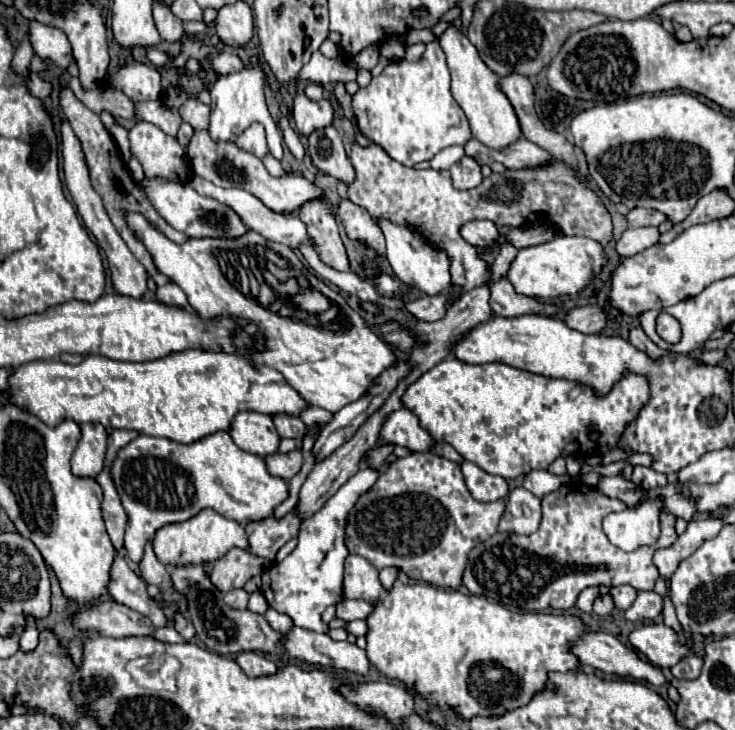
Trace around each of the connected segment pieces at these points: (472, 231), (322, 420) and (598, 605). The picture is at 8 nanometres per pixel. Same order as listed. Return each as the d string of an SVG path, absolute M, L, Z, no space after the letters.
M470 221L462 227L462 237L474 247L490 247L498 239L498 229L492 221Z
M306 407L302 413L300 413L300 419L310 427L310 425L320 425L324 427L328 421L330 421L330 413L320 409L320 407Z
M602 593L602 595L598 595L594 599L594 613L608 615L612 609L614 609L614 601L612 601L612 597L608 593Z

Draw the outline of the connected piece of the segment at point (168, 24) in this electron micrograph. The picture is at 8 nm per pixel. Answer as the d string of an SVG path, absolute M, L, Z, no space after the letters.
M154 3L154 21L156 21L160 37L164 41L172 43L182 37L182 21L178 17L174 17L166 5Z

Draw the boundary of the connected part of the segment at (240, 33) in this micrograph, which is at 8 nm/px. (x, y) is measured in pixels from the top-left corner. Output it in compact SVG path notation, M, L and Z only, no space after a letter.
M244 1L222 7L216 19L216 33L224 45L244 47L254 35L252 9Z

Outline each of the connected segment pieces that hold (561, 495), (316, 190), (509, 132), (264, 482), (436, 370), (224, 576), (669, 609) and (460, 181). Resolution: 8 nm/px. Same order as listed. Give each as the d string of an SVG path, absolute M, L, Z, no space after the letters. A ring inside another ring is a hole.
M572 481L572 485L564 483L548 495L548 503L542 501L542 523L536 533L524 537L496 533L472 549L470 563L464 571L464 585L470 593L486 595L506 605L510 611L544 611L550 607L550 599L552 609L570 609L578 593L590 585L630 583L638 591L650 591L660 577L652 555L656 549L676 541L676 517L668 511L660 511L658 541L626 553L614 547L602 531L602 519L612 511L624 509L626 503L602 495L596 487L588 487L580 481Z
M196 131L190 145L186 147L186 155L190 159L190 167L196 175L204 177L206 181L212 181L218 187L238 187L254 197L258 197L268 209L276 213L294 213L304 203L326 197L324 191L310 179L306 179L302 173L284 173L282 177L272 177L264 163L242 149L238 149L234 143L214 143L208 135L208 131Z
M450 27L438 37L438 41L448 59L448 69L452 75L452 97L466 113L474 139L478 139L482 145L496 149L496 151L502 151L508 145L512 145L516 139L520 139L522 131L518 125L518 117L516 117L514 107L510 105L508 97L500 89L500 83L498 83L500 77L494 75L494 71L490 71L486 67L486 63L482 63L478 51L474 51L474 45L470 43L470 39L466 39L466 35L460 29Z
M216 431L188 445L138 435L116 453L110 475L128 515L124 549L136 563L142 557L146 541L166 523L186 521L202 509L214 509L234 521L264 519L288 497L288 483L272 477L260 455L236 447L226 431Z
M452 357L440 361L430 371L422 373L414 383L410 383L402 395L402 405L418 417L420 427L426 429L434 441L450 443L466 461L476 463L488 473L500 475L504 479L516 479L534 469L548 469L548 465L560 455L588 457L592 453L608 453L616 447L618 435L622 435L626 423L630 423L630 419L634 419L634 415L638 415L638 411L646 405L648 397L648 379L634 373L626 373L606 397L598 397L594 391L576 381L550 379L530 371L514 369L506 363L470 365ZM592 431L600 433L598 441L588 439L588 433Z
M230 549L222 559L214 563L210 571L210 581L224 595L230 589L244 587L250 577L264 573L268 567L268 559L246 555L246 551L242 549Z
M670 595L664 597L664 611L662 611L662 617L664 617L664 623L666 623L668 627L674 627L674 631L682 631L682 633L684 633L682 625L678 623L678 619L676 619L676 615L674 615L674 607L672 607L672 603L670 603Z
M464 155L458 163L454 163L450 167L450 175L452 175L456 189L474 189L482 183L480 165L476 163L476 159L472 159L468 155Z

